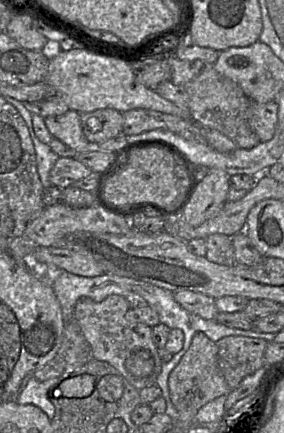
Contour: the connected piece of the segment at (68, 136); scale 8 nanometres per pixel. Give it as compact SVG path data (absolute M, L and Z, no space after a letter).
M73 110L58 116L45 118L45 124L51 135L74 149L77 153L99 151L96 145L88 142L81 128L80 114Z

